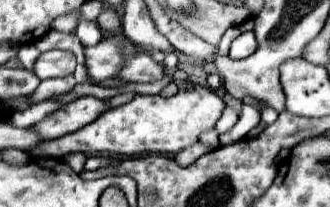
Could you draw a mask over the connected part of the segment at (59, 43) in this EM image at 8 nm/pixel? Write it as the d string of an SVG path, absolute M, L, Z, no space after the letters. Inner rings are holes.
M50 30L48 34L44 34L42 38L36 40L36 48L40 52L48 52L48 50L70 50L80 64L84 64L84 46L80 44L80 40L74 34L60 34Z

